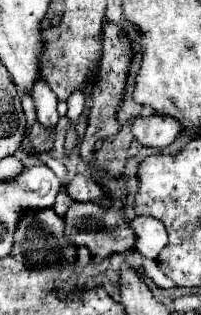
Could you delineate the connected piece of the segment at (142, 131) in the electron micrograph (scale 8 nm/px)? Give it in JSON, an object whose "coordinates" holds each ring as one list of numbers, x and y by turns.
{"coordinates":[[151,114,151,116,141,116,133,122,133,134,143,146,165,148,177,138,179,132,181,124,173,116]]}

